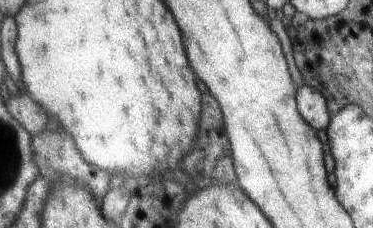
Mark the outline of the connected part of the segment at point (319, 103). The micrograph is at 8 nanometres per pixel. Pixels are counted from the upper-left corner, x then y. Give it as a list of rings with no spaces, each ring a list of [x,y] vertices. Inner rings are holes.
[[[303,86],[299,90],[299,108],[305,120],[319,130],[327,130],[332,123],[332,112],[325,95],[312,86]]]

